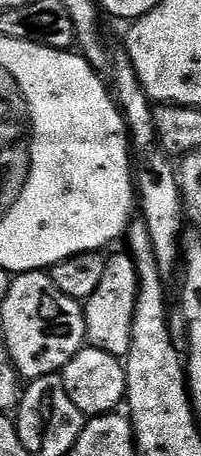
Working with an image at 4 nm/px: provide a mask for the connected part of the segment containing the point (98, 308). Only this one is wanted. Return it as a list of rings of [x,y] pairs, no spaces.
[[[126,252],[114,255],[111,253],[104,264],[104,277],[100,279],[100,285],[84,303],[87,343],[97,350],[125,359],[132,344],[132,316],[136,312],[137,295],[138,273],[134,259]]]

